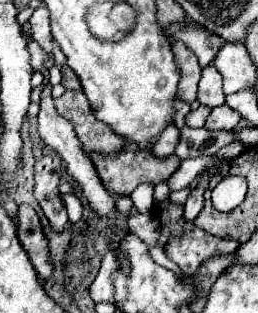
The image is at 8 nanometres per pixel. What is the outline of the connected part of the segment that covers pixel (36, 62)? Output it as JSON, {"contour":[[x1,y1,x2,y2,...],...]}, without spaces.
{"contour":[[29,41,29,52,31,53,32,68,35,69,35,71,39,71,39,73,43,73,43,77,45,77,43,85,49,85,49,71,47,71,47,67,45,67,45,63,47,63,47,59,49,59,49,53,43,51,35,41]]}

